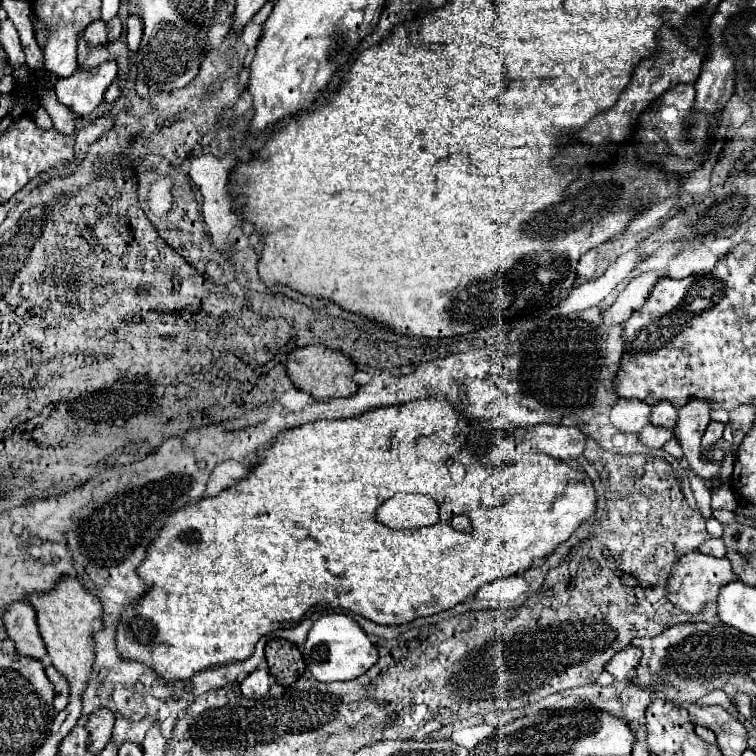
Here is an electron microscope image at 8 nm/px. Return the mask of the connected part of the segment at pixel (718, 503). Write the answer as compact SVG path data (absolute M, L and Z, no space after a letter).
M728 484L712 490L712 510L718 508L738 508L738 500Z

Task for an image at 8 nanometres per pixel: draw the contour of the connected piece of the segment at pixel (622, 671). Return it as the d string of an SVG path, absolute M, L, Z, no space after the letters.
M626 646L624 650L616 652L612 660L606 664L606 672L610 672L616 680L626 680L630 672L640 664L640 648L636 646Z

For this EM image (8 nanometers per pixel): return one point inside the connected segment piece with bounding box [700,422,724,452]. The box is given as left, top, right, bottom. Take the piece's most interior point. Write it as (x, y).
(713, 433)

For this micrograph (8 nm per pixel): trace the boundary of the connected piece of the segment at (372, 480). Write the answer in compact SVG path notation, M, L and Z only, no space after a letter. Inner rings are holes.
M428 398L428 400L414 400L402 406L388 406L388 408L376 408L370 412L364 412L356 418L348 420L316 420L298 428L290 428L280 432L268 450L264 450L262 460L258 460L250 474L244 480L238 480L234 486L222 490L216 496L202 498L196 504L182 506L174 514L168 516L168 522L164 528L156 534L156 538L148 544L148 552L138 568L138 576L144 580L148 590L136 604L128 604L122 610L120 622L116 624L116 648L120 658L124 660L136 660L140 664L146 664L152 668L158 676L164 676L164 680L188 680L196 672L206 670L214 664L228 664L230 660L246 660L252 656L256 642L290 624L278 624L278 622L300 622L314 606L324 608L342 608L348 612L354 612L366 620L372 620L382 626L398 626L404 622L412 622L422 616L432 616L436 612L444 612L466 598L472 598L476 590L488 582L494 582L504 576L514 576L526 572L536 560L550 556L558 544L568 540L572 532L594 514L596 510L596 494L594 486L588 480L588 476L582 470L574 470L546 454L534 452L526 454L522 460L510 464L510 466L496 466L486 462L480 456L470 456L464 444L474 444L480 440L480 434L486 434L480 426L472 424L468 418L460 414L460 410L452 408L446 400ZM398 492L408 494L424 494L436 500L440 510L440 520L432 526L424 528L412 528L412 530L390 530L374 520L376 508L392 498ZM454 516L468 516L470 520L470 532L456 530L452 526Z

